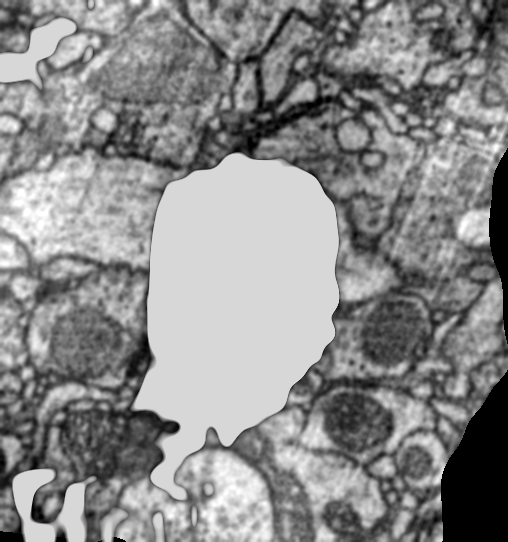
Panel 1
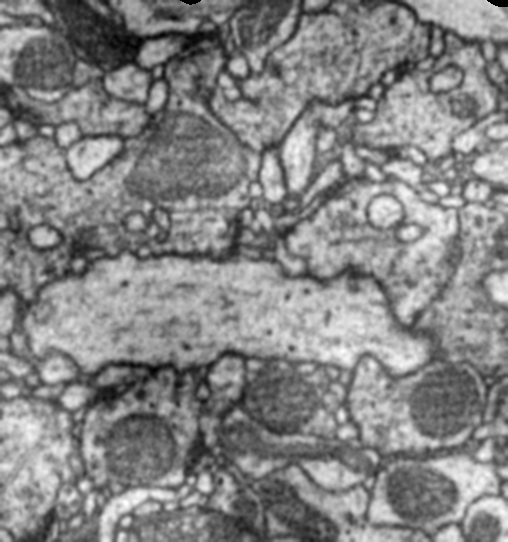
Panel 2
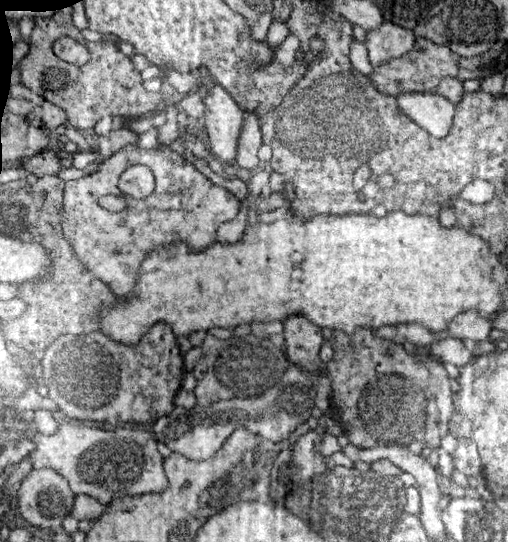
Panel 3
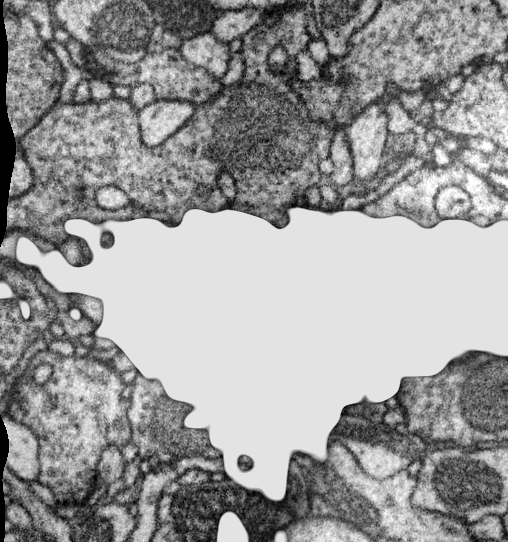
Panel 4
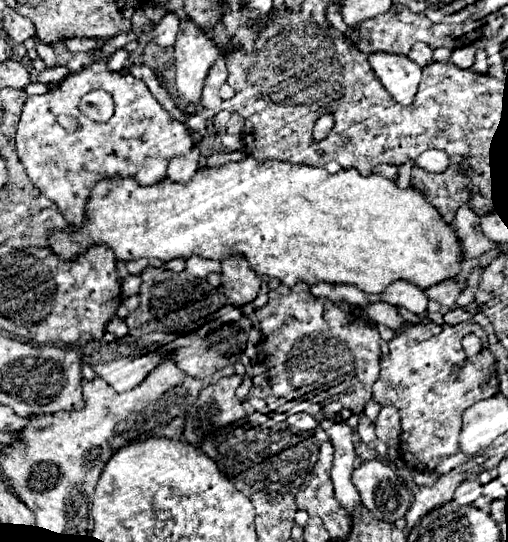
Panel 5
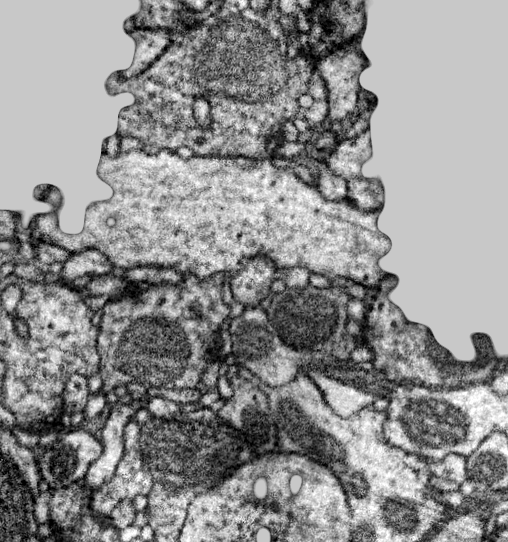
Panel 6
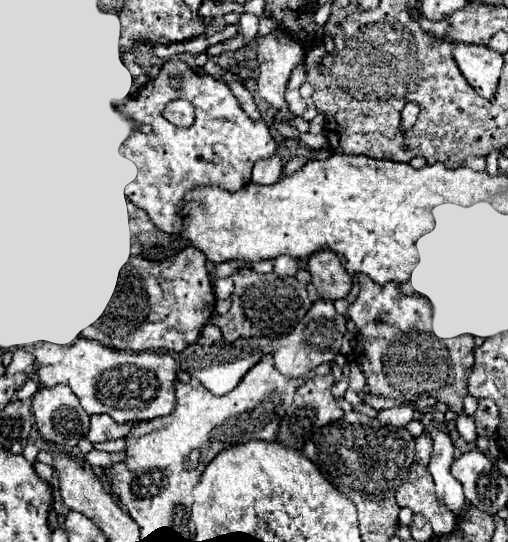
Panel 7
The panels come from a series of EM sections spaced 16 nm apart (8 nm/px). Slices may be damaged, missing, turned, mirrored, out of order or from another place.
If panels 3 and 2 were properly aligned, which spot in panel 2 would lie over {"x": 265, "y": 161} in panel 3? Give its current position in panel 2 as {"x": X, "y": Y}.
{"x": 256, "y": 196}

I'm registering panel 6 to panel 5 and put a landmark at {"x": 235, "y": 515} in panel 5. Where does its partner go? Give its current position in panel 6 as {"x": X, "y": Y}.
{"x": 206, "y": 514}

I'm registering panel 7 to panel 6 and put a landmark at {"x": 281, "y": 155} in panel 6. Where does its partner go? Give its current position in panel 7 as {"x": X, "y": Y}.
{"x": 323, "y": 148}

